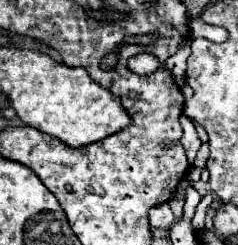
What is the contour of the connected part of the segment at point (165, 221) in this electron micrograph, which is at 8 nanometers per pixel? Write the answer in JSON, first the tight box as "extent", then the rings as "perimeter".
{"extent":[148,203,174,229],"perimeter":[[[168,203],[154,207],[148,217],[150,217],[150,225],[156,229],[170,229],[174,223],[174,215],[172,215]]]}

